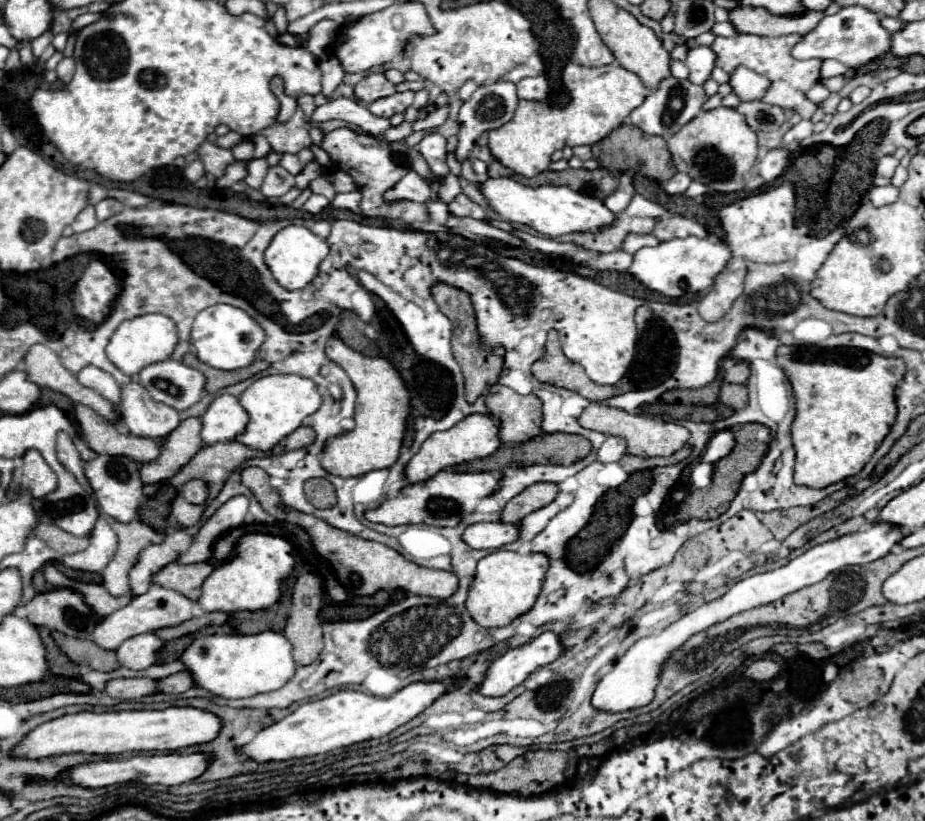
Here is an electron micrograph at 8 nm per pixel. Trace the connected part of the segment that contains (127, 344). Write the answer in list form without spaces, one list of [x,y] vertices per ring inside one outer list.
[[[145,314],[145,316],[131,318],[131,320],[123,320],[119,324],[119,328],[115,330],[115,334],[111,336],[105,352],[107,352],[107,358],[121,372],[135,376],[141,368],[145,368],[153,362],[167,360],[173,354],[177,342],[179,342],[177,326],[175,326],[175,322],[171,322],[171,318],[167,318],[165,314]]]

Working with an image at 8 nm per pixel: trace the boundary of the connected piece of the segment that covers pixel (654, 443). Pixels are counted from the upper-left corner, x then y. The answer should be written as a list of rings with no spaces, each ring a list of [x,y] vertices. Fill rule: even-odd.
[[[601,402],[589,404],[583,410],[583,414],[579,416],[579,424],[587,430],[595,430],[595,432],[603,432],[603,434],[623,438],[627,442],[627,454],[635,454],[635,456],[671,456],[681,446],[685,446],[685,442],[691,436],[687,428],[683,428],[675,422],[663,422],[663,420],[651,418],[651,416],[629,414],[625,410],[611,408],[611,406],[605,406]]]

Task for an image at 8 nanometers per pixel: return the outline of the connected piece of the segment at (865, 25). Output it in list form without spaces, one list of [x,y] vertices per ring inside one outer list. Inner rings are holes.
[[[847,6],[841,8],[837,14],[833,16],[825,16],[815,30],[807,32],[799,44],[795,44],[795,48],[791,50],[791,54],[799,60],[809,60],[809,58],[817,58],[817,60],[839,60],[849,68],[855,66],[863,66],[875,58],[879,58],[881,54],[885,54],[891,46],[891,34],[879,24],[879,16],[863,10],[861,6]]]

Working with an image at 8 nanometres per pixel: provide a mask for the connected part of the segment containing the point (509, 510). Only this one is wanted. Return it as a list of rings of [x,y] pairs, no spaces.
[[[549,482],[533,484],[507,502],[507,506],[503,508],[503,514],[501,514],[501,522],[519,524],[527,514],[531,514],[531,512],[547,506],[549,502],[553,502],[555,496],[557,496],[555,484],[549,484]]]

